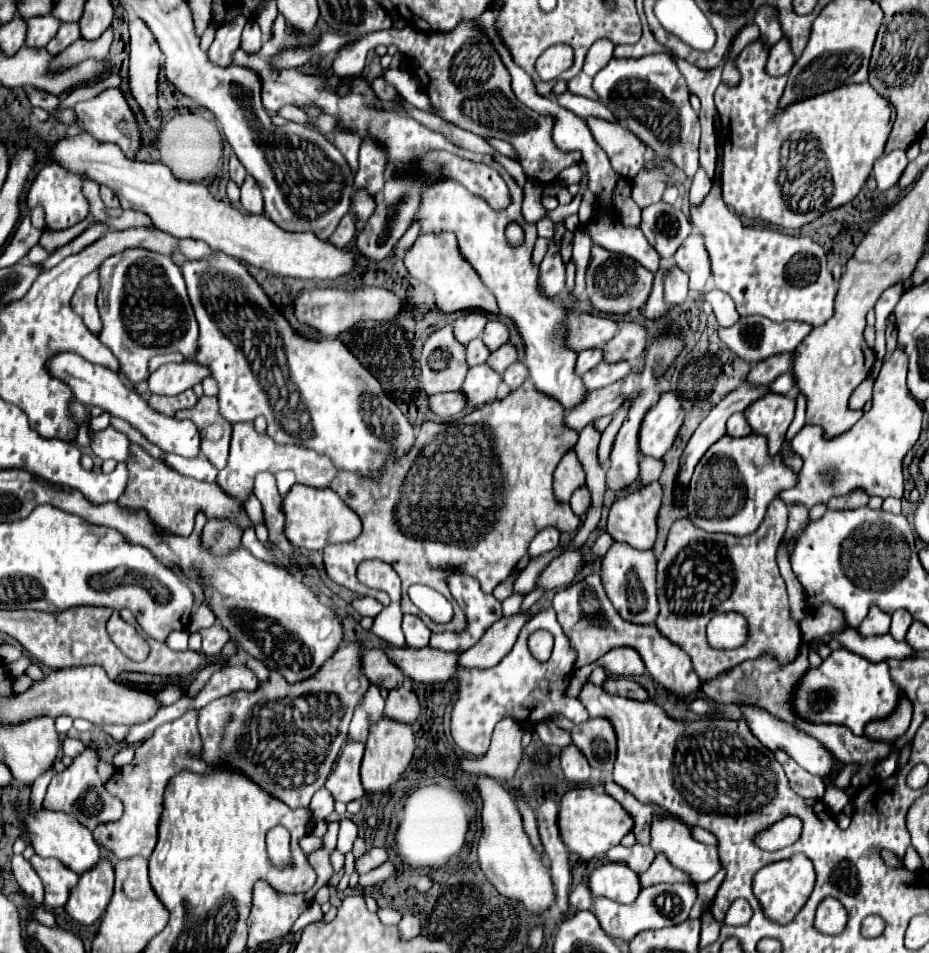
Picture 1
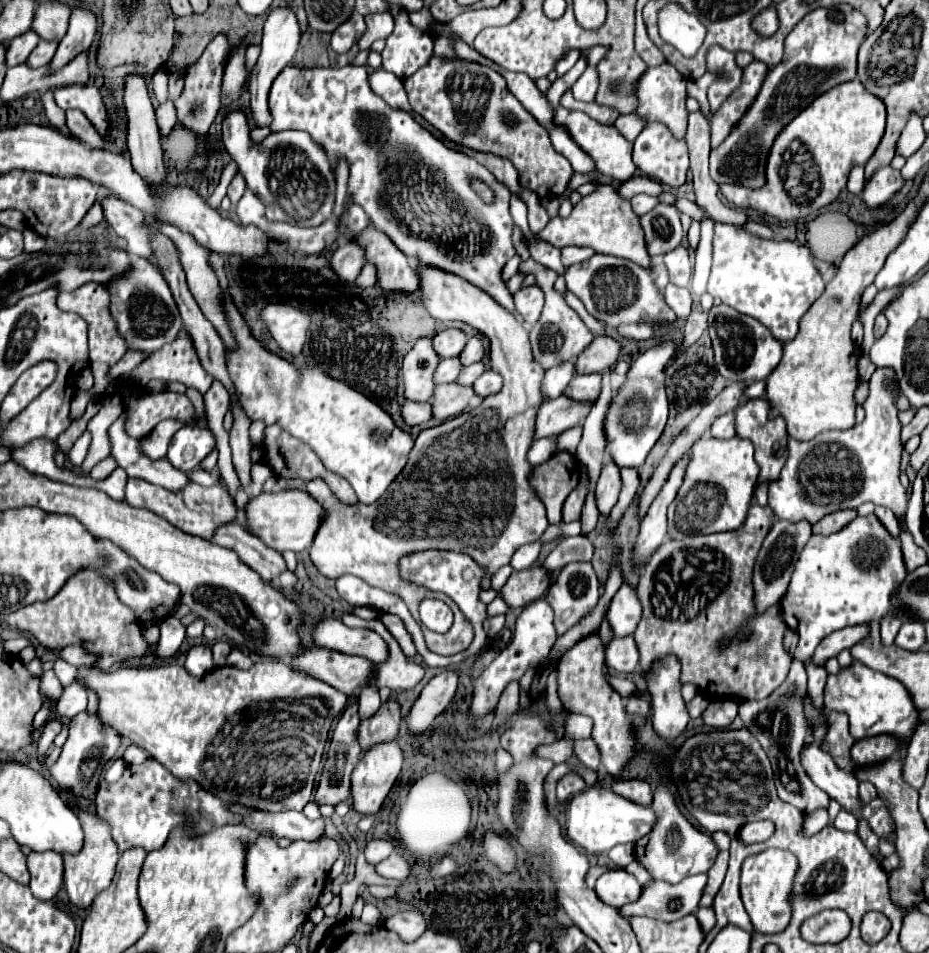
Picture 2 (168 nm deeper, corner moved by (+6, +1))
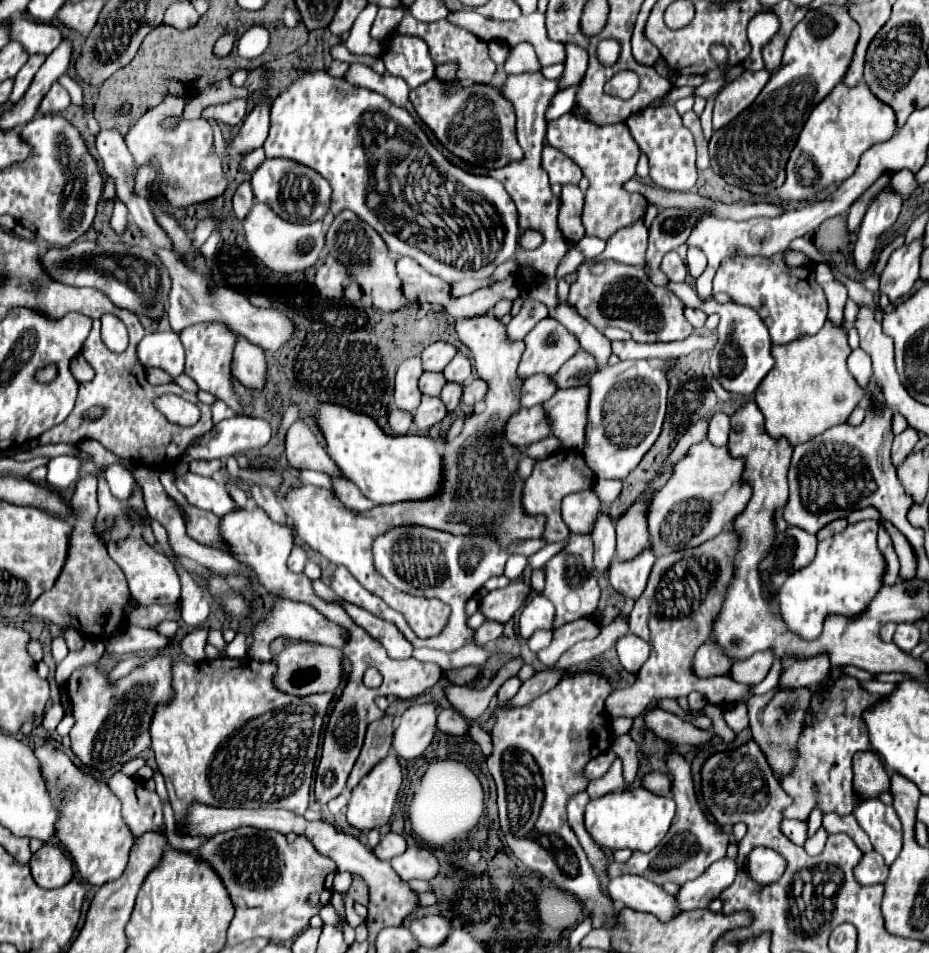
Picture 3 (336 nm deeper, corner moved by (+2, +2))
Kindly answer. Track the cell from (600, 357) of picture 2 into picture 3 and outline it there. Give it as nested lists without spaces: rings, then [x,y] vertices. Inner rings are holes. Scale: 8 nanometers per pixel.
[[[578,350],[574,358],[570,358],[558,374],[554,374],[554,382],[558,388],[570,388],[570,386],[582,386],[590,380],[590,374],[596,372],[596,360],[590,352]]]

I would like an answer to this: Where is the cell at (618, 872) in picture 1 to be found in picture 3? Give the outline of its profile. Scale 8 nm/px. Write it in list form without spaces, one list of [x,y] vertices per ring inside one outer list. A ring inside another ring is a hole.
[[[622,874],[608,882],[606,892],[614,902],[620,902],[632,910],[650,912],[660,920],[670,920],[680,914],[680,910],[674,910],[674,896],[666,894],[658,884],[646,878]]]

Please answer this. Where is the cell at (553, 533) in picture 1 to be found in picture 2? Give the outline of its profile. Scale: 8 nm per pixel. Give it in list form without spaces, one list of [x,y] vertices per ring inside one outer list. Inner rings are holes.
[[[536,541],[536,543],[530,543],[530,545],[522,547],[522,549],[518,549],[518,551],[514,553],[512,561],[510,561],[512,569],[514,569],[514,571],[518,571],[518,569],[528,569],[528,567],[536,561],[538,553],[540,553],[540,543],[538,543],[538,541]]]

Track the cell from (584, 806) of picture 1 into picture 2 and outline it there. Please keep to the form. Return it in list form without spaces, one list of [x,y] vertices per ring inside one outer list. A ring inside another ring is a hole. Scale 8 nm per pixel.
[[[588,787],[578,793],[566,807],[566,833],[568,837],[584,847],[588,853],[602,853],[620,843],[636,843],[654,829],[656,815],[652,807],[642,807],[612,789]]]

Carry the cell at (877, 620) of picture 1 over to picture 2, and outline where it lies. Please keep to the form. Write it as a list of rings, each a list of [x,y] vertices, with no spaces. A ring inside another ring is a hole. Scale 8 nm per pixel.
[[[854,625],[854,627],[846,627],[842,631],[834,631],[826,639],[822,639],[822,643],[816,647],[814,655],[810,657],[810,661],[818,667],[824,667],[828,659],[838,657],[838,653],[842,649],[850,649],[852,645],[856,645],[866,635],[868,635],[866,625]]]

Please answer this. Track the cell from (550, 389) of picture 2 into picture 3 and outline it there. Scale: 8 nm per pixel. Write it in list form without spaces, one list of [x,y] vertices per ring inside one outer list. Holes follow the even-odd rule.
[[[536,374],[530,376],[522,386],[522,406],[530,408],[536,404],[544,404],[554,396],[558,386],[554,384],[554,378],[548,374]]]

